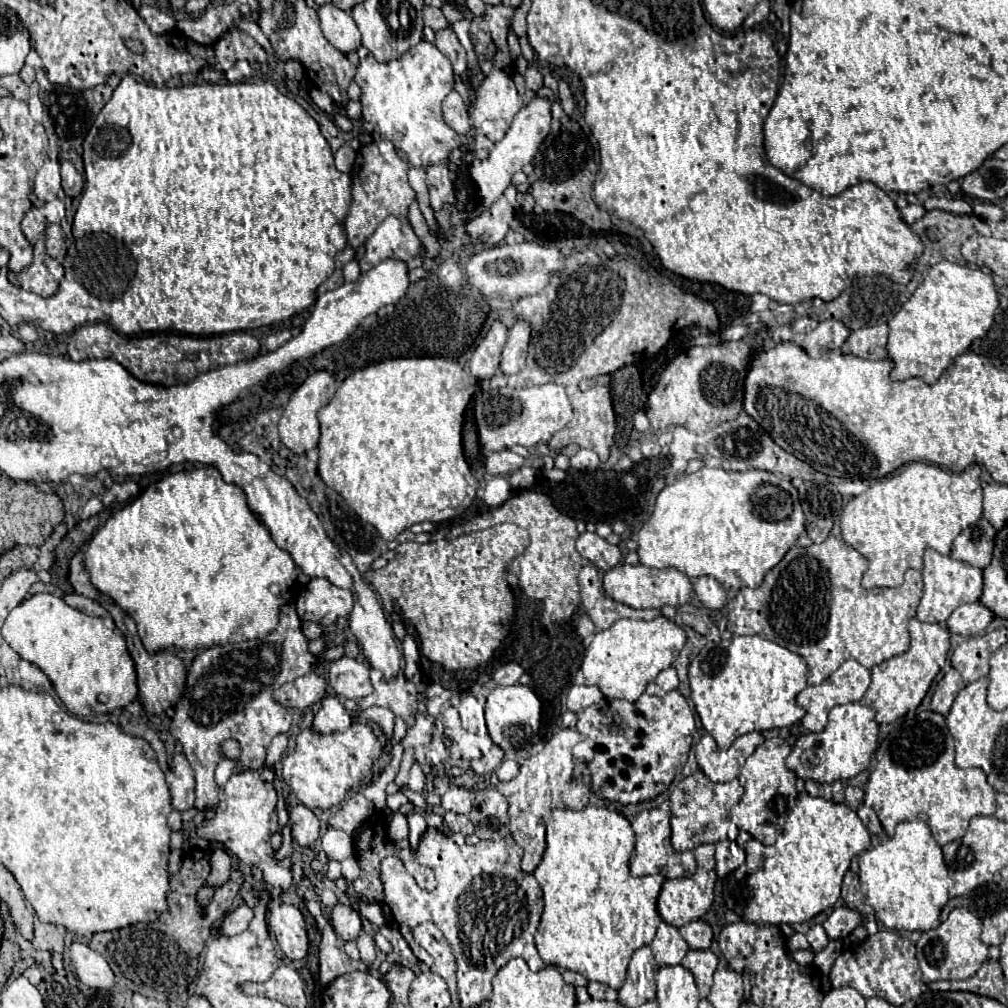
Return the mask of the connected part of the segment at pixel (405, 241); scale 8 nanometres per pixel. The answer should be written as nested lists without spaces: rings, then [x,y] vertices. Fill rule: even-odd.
[[[389,215],[375,229],[375,233],[369,237],[365,245],[361,273],[367,273],[371,267],[379,265],[385,259],[405,261],[409,271],[423,265],[421,241],[407,219],[397,219],[395,215]]]

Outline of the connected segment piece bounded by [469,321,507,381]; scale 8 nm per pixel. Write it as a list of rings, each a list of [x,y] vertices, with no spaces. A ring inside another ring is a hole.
[[[493,321],[483,341],[469,359],[469,369],[477,379],[491,379],[499,369],[499,357],[507,341],[507,329],[501,321]]]

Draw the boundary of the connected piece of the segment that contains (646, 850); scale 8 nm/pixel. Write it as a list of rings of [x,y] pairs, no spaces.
[[[649,809],[635,815],[631,821],[631,827],[635,831],[635,851],[629,861],[629,869],[633,877],[661,873],[665,877],[691,877],[695,873],[695,857],[693,851],[675,851],[671,847],[671,827],[669,827],[669,813],[663,809]]]

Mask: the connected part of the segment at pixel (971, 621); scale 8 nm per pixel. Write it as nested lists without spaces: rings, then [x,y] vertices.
[[[977,601],[977,603],[971,603],[971,605],[957,607],[951,613],[951,617],[947,619],[947,629],[951,633],[971,637],[971,635],[983,633],[985,627],[991,623],[991,619],[993,619],[993,613]]]

